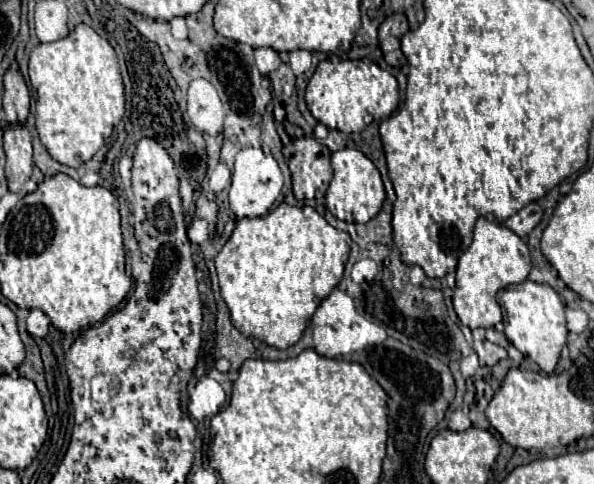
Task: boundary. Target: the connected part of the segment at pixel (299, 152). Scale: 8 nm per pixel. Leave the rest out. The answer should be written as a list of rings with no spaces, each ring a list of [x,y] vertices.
[[[294,139],[282,149],[284,159],[292,171],[294,195],[300,201],[314,199],[318,191],[326,191],[332,181],[330,149],[316,139]]]

